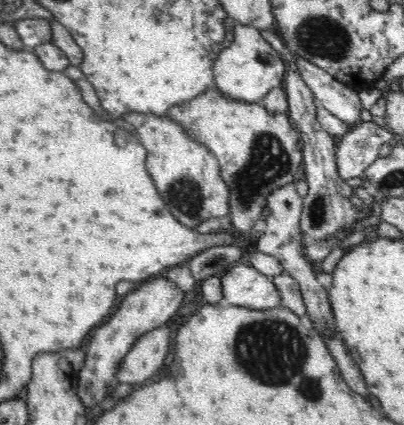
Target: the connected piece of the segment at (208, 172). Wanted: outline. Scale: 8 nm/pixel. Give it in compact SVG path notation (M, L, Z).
M122 113L121 118L126 123L131 123L136 128L140 143L146 148L146 167L148 174L152 177L157 191L161 194L166 206L179 223L190 230L196 231L197 226L206 222L210 217L224 219L229 215L229 190L223 181L219 162L216 156L203 147L187 133L187 131L169 116L157 117L152 113Z

